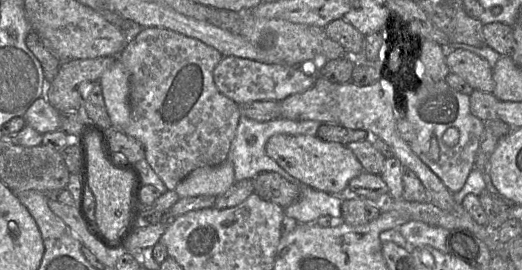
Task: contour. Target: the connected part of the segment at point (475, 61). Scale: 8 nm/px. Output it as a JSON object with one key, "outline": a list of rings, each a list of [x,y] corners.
{"outline":[[[464,49],[446,51],[449,71],[462,77],[474,90],[493,93],[493,68],[484,58]]]}

